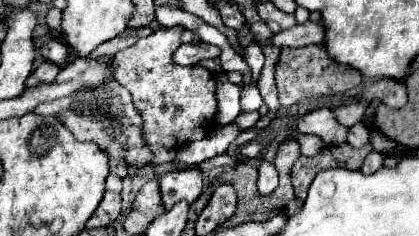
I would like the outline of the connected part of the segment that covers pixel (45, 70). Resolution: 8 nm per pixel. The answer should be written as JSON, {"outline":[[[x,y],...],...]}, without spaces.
{"outline":[[[44,61],[44,63],[26,79],[26,87],[34,87],[34,85],[38,85],[38,83],[52,83],[52,81],[56,79],[58,71],[60,71],[58,65]]]}

